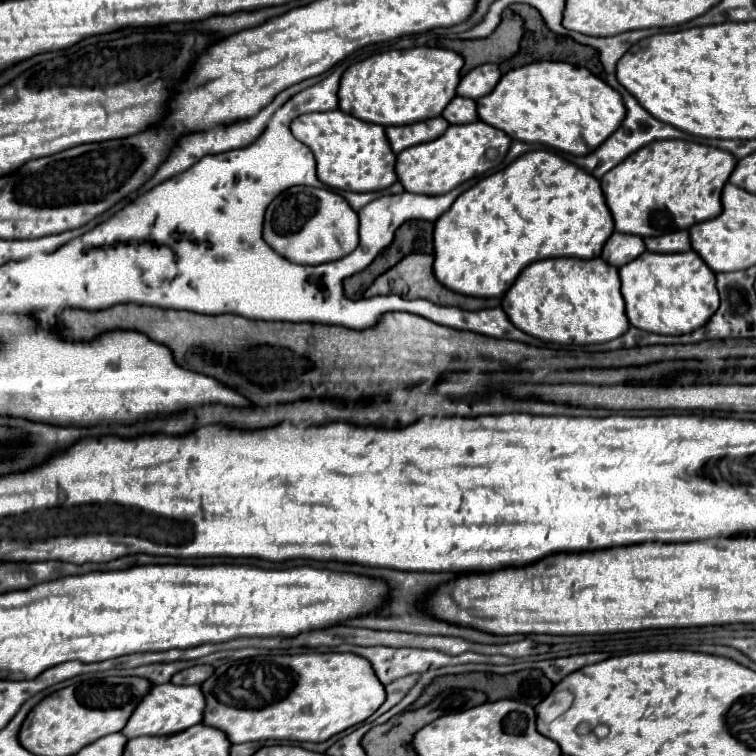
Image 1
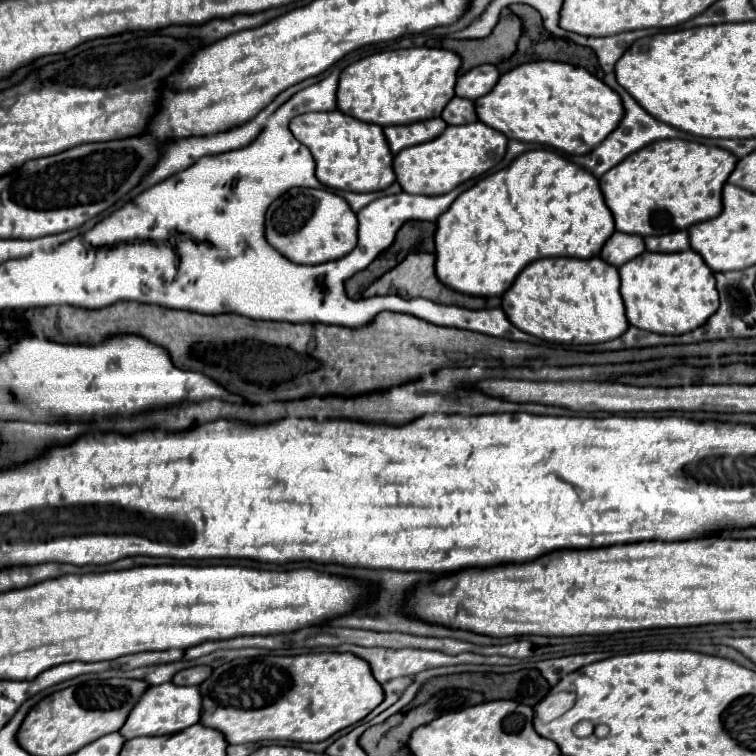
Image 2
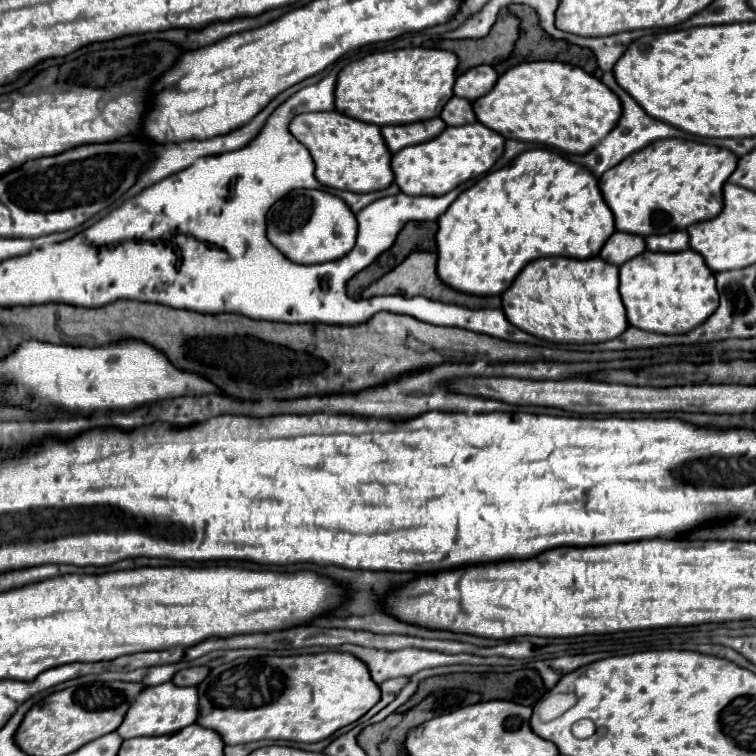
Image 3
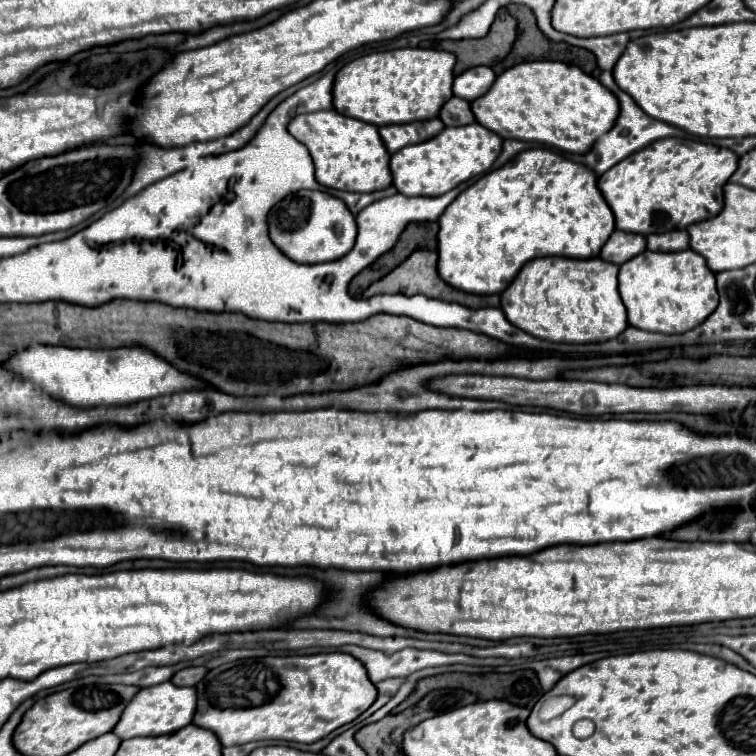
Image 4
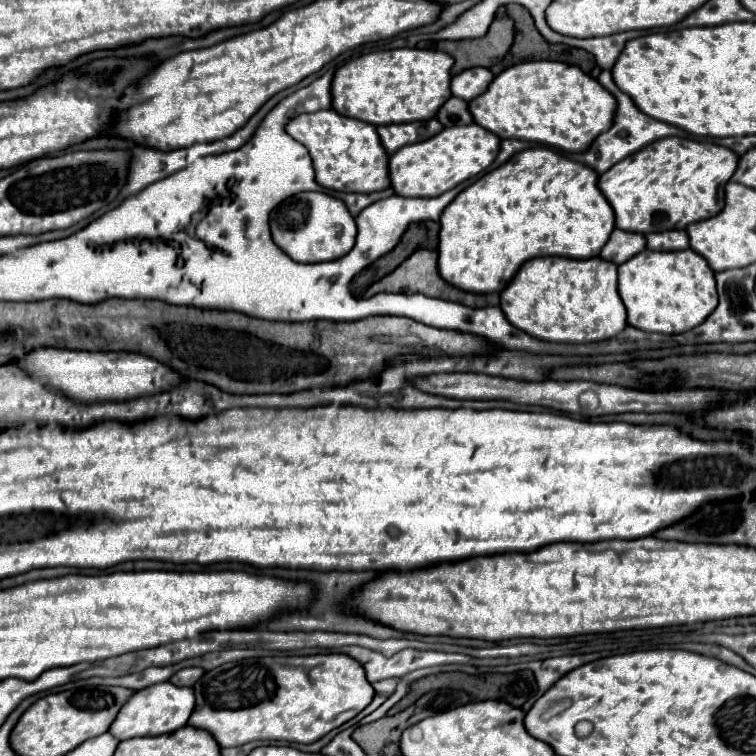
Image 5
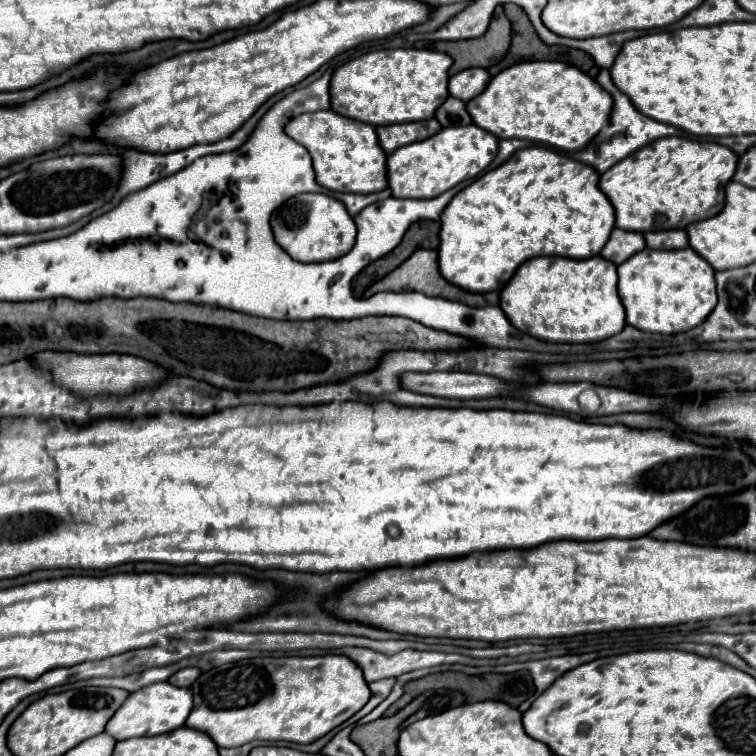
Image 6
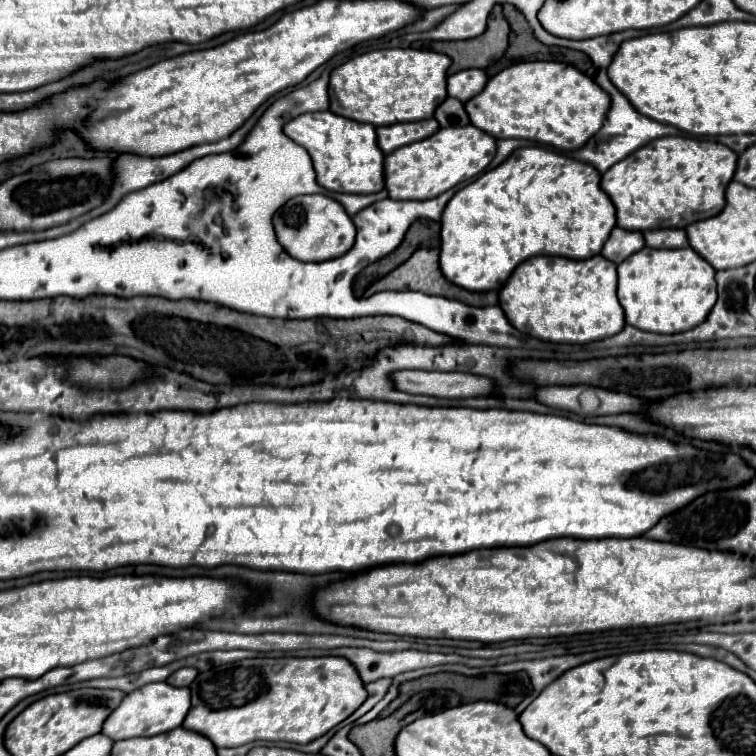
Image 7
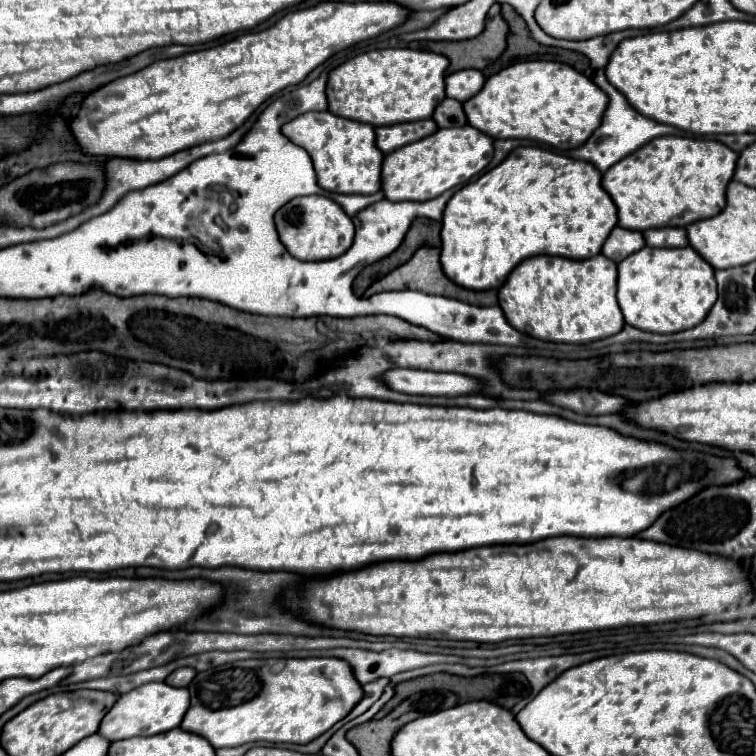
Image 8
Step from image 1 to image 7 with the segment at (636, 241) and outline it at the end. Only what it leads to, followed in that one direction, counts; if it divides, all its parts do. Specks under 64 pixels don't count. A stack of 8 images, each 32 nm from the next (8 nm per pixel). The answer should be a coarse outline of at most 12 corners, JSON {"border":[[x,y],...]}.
{"border":[[614,228],[602,256],[614,264],[642,250],[642,232]]}

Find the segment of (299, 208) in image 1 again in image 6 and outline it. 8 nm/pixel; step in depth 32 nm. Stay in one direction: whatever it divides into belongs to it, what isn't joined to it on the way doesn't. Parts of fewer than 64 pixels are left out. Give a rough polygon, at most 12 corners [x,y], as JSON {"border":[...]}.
{"border":[[326,194],[272,214],[276,242],[298,262],[352,250],[356,224]]}

